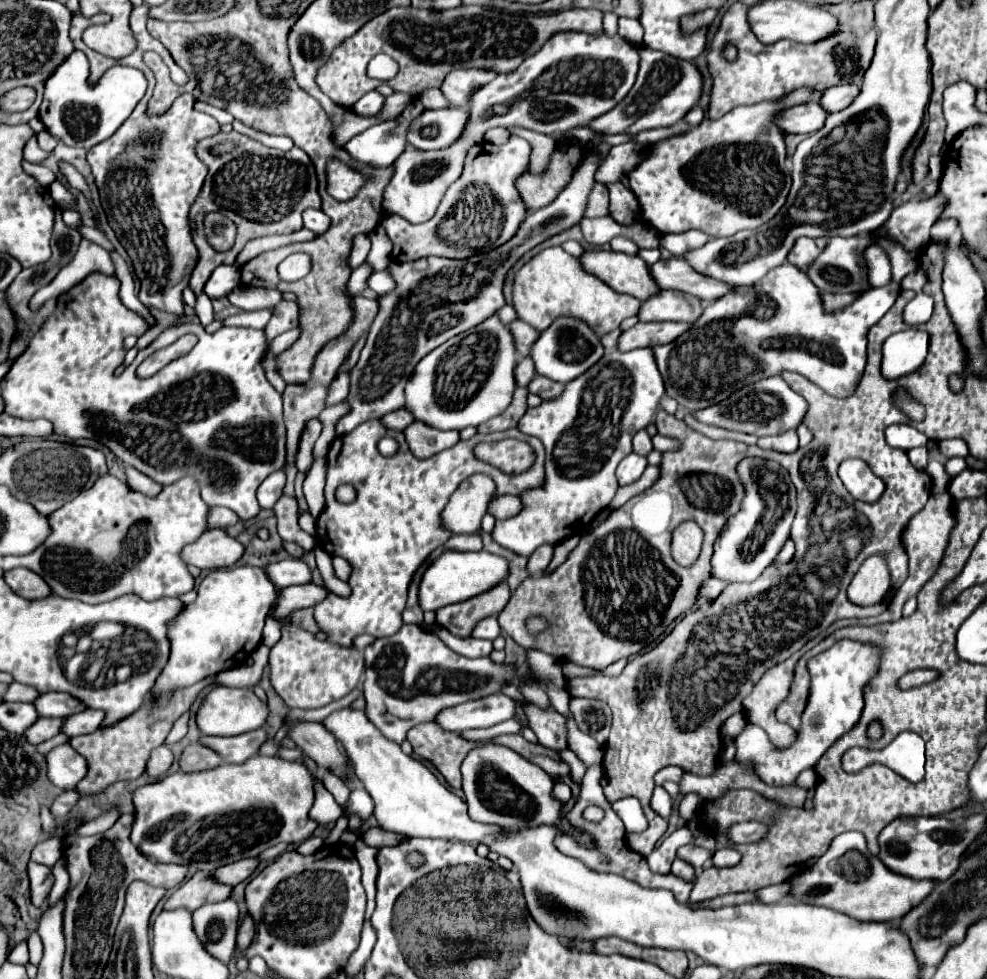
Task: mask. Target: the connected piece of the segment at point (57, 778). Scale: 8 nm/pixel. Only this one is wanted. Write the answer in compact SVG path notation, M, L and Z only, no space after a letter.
M69 744L57 746L47 754L47 774L61 790L73 790L89 772L87 760Z

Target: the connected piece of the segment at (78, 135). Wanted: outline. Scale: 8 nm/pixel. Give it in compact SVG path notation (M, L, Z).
M75 50L45 82L39 120L47 132L67 146L93 148L107 140L133 112L137 102L145 96L147 78L141 70L129 66L111 66L95 84L89 84L89 60L83 52Z

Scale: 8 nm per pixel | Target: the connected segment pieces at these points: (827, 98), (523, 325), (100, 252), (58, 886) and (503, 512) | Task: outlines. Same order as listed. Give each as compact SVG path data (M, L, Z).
M839 84L839 86L831 86L825 90L823 94L823 108L827 108L829 114L839 112L843 108L847 108L855 96L859 96L859 86L857 84Z
M515 320L513 324L509 324L511 332L515 332L515 344L517 344L517 352L521 358L531 354L531 346L535 344L535 340L539 338L539 332L535 328L531 328L527 322L523 320Z
M83 238L81 246L75 254L75 258L71 260L71 264L67 264L51 284L43 286L31 300L31 308L37 310L45 300L49 298L57 298L61 294L65 294L69 288L73 288L79 280L87 278L93 272L103 272L103 274L115 274L113 262L109 258L109 252L103 250L101 246L93 244L91 240Z
M63 856L53 866L52 872L55 882L53 890L51 890L51 894L49 894L49 900L47 900L49 906L57 904L57 902L59 902L59 900L65 895L69 887L70 878L67 872L67 862L65 862Z
M501 496L499 500L493 500L489 504L489 514L495 516L495 519L513 518L521 510L521 498L519 496Z

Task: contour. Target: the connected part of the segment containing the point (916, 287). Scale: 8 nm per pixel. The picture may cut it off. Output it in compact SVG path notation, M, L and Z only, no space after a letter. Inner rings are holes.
M919 267L915 272L909 273L905 276L901 284L908 284L908 289L913 290L916 293L922 292L925 282L927 280L927 275L921 267Z

